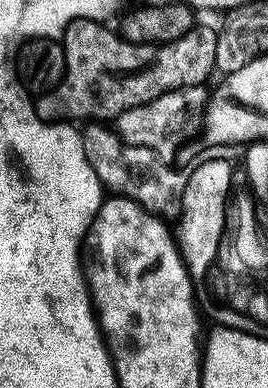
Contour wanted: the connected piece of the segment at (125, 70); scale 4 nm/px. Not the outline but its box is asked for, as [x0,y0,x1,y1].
[34,20,218,122]

